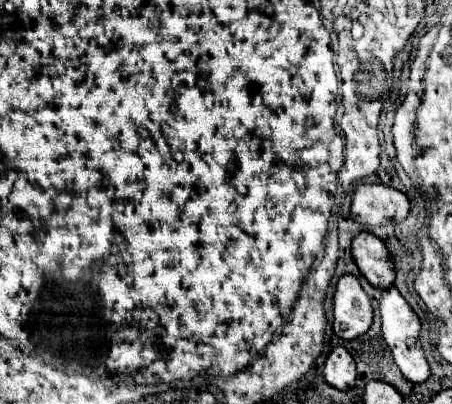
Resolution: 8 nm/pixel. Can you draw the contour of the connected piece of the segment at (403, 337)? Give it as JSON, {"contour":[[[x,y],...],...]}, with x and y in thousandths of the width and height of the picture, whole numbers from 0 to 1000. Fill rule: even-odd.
{"contour":[[[861,710],[852,720],[843,720],[838,730],[838,775],[843,775],[843,829],[856,849],[856,859],[869,874],[869,889],[887,918],[887,928],[914,948],[936,948],[949,938],[949,903],[940,894],[940,874],[931,864],[927,849],[927,785],[918,780],[918,770],[900,755],[900,745],[887,735],[887,725],[874,710]]]}

